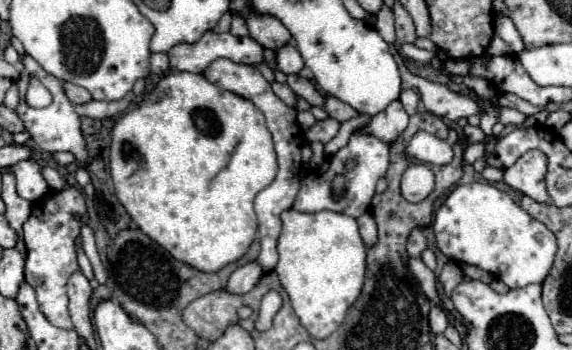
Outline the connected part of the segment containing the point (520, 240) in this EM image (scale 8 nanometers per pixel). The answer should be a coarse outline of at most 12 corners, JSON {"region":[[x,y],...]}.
{"region":[[490,183],[436,211],[446,257],[542,283],[554,233]]}

